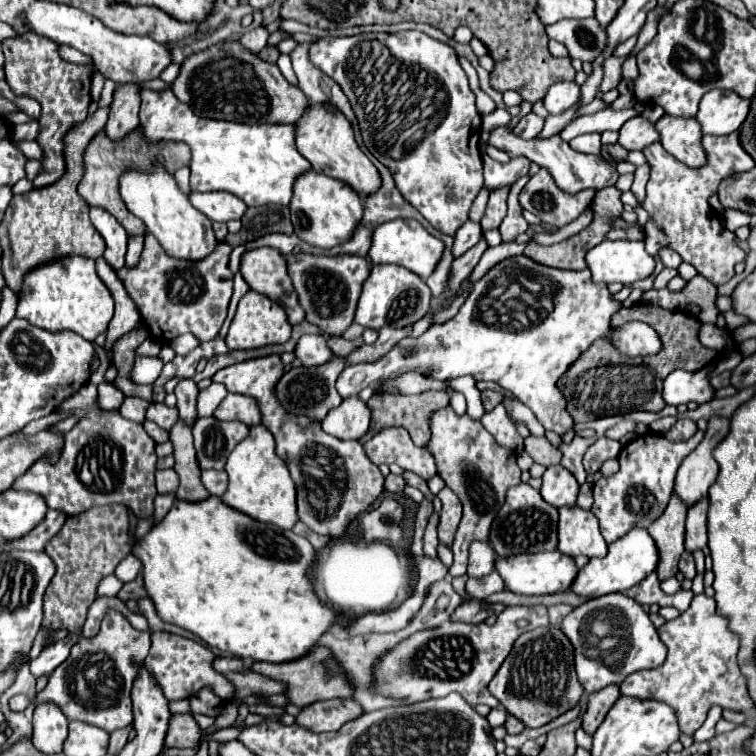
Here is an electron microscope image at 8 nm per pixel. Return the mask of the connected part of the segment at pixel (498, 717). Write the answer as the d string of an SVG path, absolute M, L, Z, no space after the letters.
M496 706L494 710L490 710L490 714L488 714L486 718L488 718L490 726L492 726L492 728L496 728L496 726L502 726L502 724L506 722L506 716L508 716L508 714L506 714L506 710L504 710L502 706Z

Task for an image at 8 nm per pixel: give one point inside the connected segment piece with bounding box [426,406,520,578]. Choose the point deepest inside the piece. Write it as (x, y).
(470, 461)

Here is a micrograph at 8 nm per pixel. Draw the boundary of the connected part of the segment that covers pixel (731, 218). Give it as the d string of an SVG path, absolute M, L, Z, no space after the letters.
M726 209L724 211L723 218L721 218L722 225L733 233L739 227L749 226L750 220L750 214L732 209Z

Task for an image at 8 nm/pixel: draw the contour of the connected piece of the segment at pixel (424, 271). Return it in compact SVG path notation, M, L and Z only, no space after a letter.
M390 220L380 224L374 234L372 234L372 244L368 250L368 258L372 264L398 264L414 274L418 274L420 278L428 278L436 264L442 258L442 250L444 244L434 238L430 232L426 232L426 228L416 222L416 220Z

